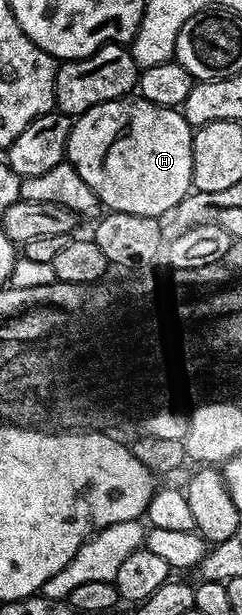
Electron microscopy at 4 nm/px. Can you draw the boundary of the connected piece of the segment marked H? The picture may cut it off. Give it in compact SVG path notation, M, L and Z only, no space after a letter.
M127 96L96 104L73 119L65 161L80 172L80 180L96 192L99 203L107 211L161 219L191 193L193 139L194 130L187 124L181 109L157 106L140 96Z

